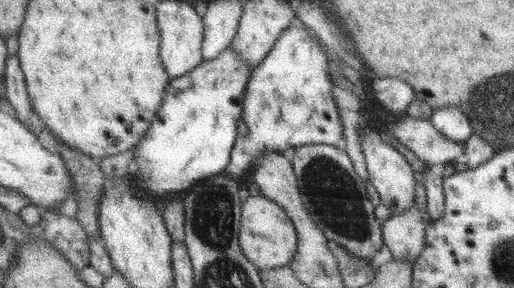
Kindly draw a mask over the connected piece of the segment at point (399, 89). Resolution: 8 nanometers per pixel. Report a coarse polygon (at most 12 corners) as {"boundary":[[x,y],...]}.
{"boundary":[[379,78],[371,93],[383,109],[405,114],[414,88],[401,78]]}

